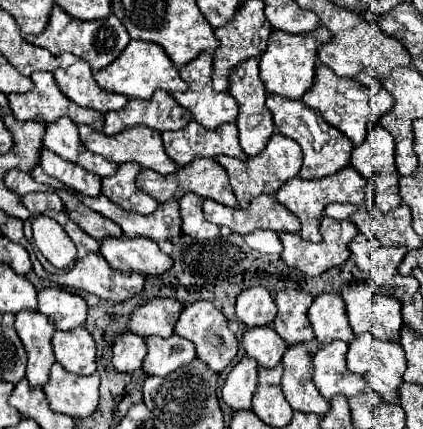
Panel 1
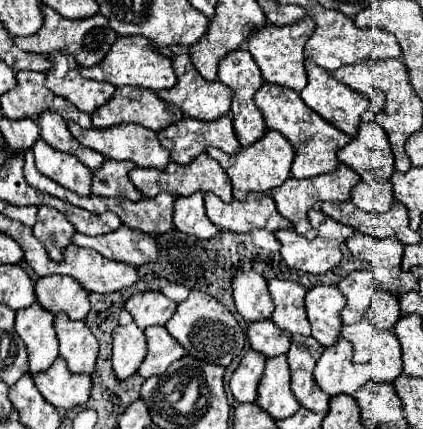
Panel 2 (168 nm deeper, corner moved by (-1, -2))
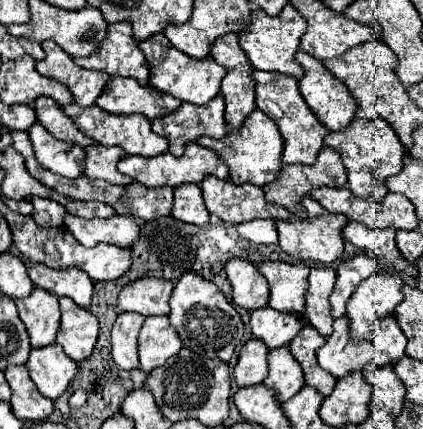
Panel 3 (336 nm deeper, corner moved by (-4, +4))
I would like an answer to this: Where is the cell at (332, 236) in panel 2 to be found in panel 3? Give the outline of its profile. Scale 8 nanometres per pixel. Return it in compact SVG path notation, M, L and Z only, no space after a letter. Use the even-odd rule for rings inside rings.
M310 195L302 197L302 205L308 211L308 219L298 219L298 221L274 221L278 235L280 235L280 247L294 259L300 261L314 261L318 265L328 265L336 261L342 251L344 251L344 241L340 237L344 225L348 219L338 213L326 211L318 201L314 201Z

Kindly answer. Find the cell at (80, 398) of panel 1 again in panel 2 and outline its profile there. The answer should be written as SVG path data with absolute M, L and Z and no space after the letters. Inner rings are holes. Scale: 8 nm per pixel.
M57 357L55 363L45 373L35 375L33 379L39 393L59 411L69 411L77 405L85 405L91 397L93 387L91 377L69 373L61 357Z

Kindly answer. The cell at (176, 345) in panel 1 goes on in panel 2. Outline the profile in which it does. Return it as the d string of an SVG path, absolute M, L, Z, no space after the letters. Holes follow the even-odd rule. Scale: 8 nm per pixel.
M147 327L145 337L149 351L137 371L145 379L151 375L163 375L163 371L167 371L167 367L173 361L185 355L181 343L177 343L177 339L171 337L171 333L165 327Z

